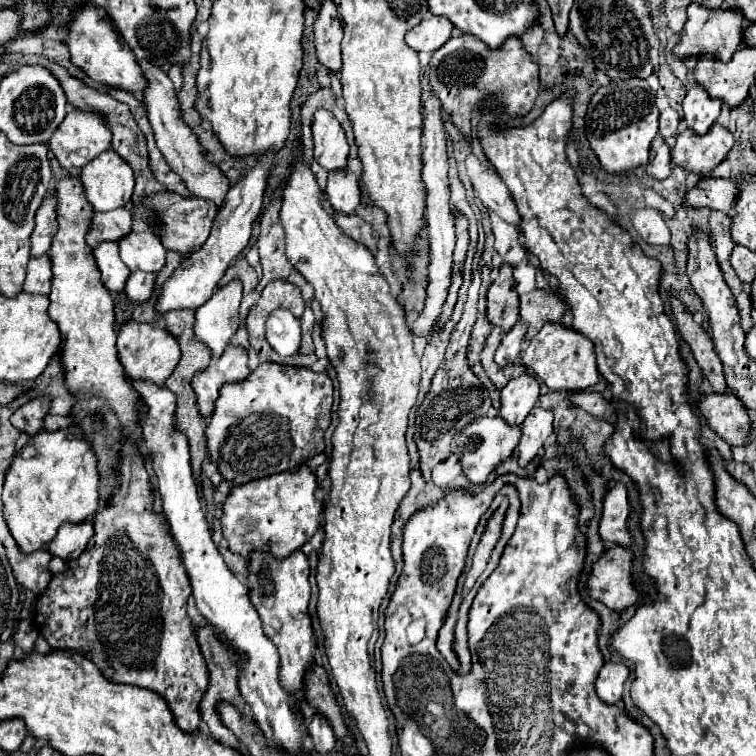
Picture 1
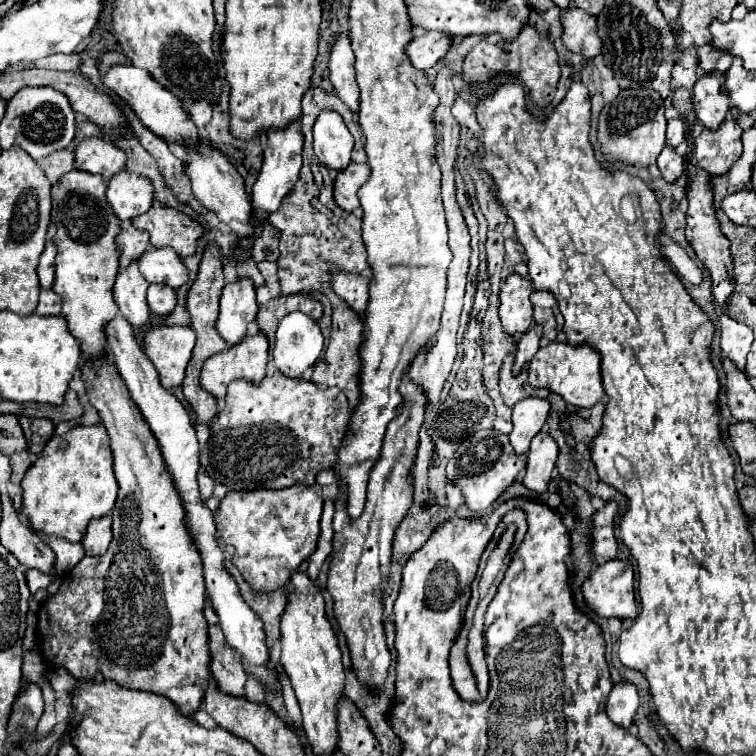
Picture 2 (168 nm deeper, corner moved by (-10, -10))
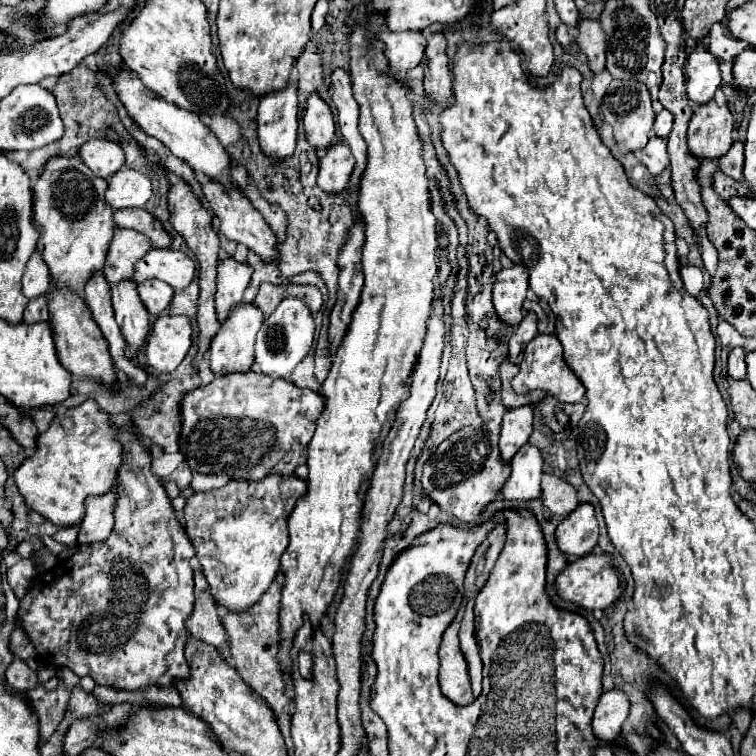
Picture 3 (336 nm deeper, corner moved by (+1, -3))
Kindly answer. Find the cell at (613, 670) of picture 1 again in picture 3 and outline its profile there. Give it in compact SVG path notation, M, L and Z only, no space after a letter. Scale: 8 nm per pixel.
M619 689L605 691L599 699L599 705L593 715L593 733L601 741L615 741L621 733L621 725L629 715L629 701L627 695Z

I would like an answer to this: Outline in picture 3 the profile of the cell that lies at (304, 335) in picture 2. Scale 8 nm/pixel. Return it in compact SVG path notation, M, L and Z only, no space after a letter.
M285 299L281 305L263 321L259 333L257 333L257 345L255 345L255 363L259 365L261 373L269 377L283 377L287 379L289 373L295 369L295 365L311 351L315 337L315 321L311 311L301 299Z

